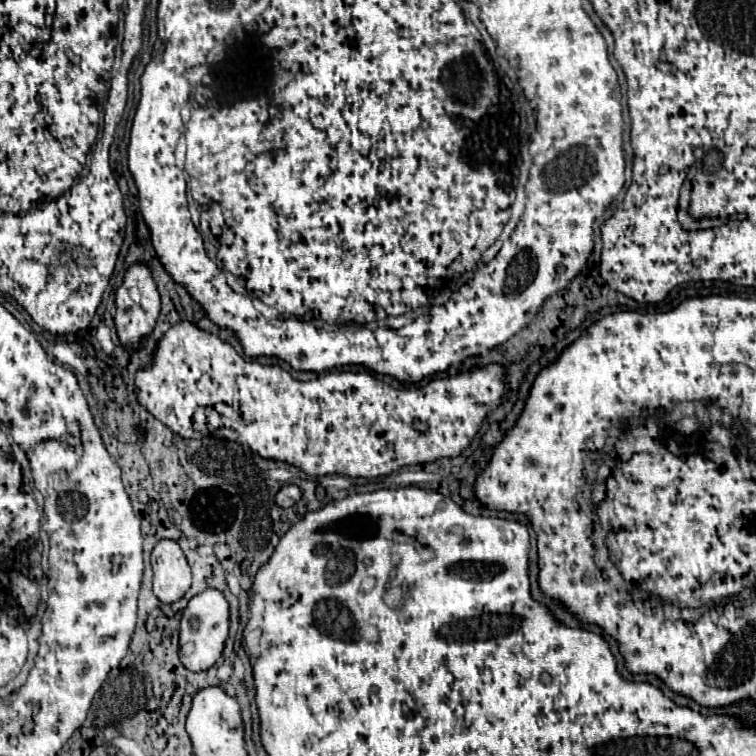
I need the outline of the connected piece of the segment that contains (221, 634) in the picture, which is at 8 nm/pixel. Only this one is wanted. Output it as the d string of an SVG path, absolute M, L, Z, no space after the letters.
M206 589L198 595L194 595L186 609L182 611L182 619L180 619L180 661L184 663L184 667L188 671L208 671L222 655L224 649L224 641L228 637L228 601L224 599L224 595L216 589Z

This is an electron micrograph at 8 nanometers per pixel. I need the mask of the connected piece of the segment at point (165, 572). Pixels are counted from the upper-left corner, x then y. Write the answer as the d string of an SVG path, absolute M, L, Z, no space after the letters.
M162 539L152 549L152 573L154 573L154 595L162 603L178 601L190 589L190 567L176 541Z

